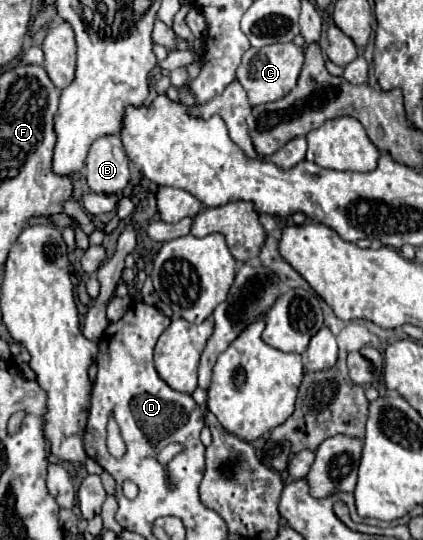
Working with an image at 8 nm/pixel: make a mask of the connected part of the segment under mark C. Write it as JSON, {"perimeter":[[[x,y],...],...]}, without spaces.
{"perimeter":[[[274,43],[262,49],[250,47],[242,57],[242,65],[236,71],[236,77],[240,85],[246,89],[250,105],[262,105],[290,93],[296,87],[302,65],[304,65],[304,49],[296,47],[294,43]]]}

